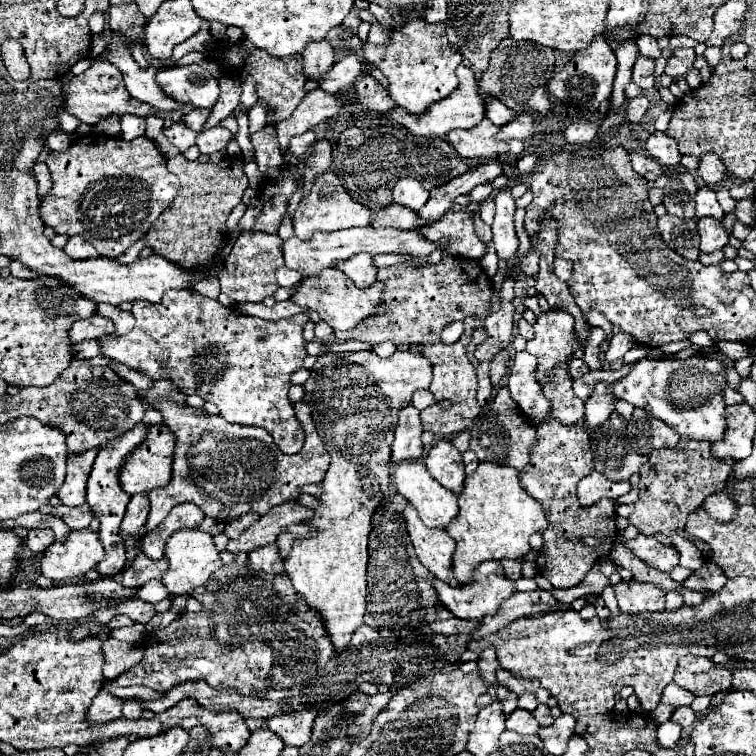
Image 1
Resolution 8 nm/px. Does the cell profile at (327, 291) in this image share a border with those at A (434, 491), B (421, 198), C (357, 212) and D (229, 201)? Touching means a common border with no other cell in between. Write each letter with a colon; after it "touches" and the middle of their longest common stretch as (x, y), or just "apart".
A: apart
B: apart
C: apart
D: apart

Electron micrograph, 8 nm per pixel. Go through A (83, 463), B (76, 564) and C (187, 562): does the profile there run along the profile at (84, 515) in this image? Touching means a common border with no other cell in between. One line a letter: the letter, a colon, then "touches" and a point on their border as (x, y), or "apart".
A: touches (72, 506)
B: touches (79, 529)
C: apart

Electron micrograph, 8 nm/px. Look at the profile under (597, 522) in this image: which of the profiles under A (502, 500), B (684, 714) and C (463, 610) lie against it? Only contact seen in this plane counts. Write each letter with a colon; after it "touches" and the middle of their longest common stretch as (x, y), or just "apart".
A: touches (534, 499)
B: apart
C: apart

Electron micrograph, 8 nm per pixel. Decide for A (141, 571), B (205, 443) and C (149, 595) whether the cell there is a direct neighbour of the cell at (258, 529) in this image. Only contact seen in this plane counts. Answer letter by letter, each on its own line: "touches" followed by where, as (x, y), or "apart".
A: apart
B: touches (278, 505)
C: apart

